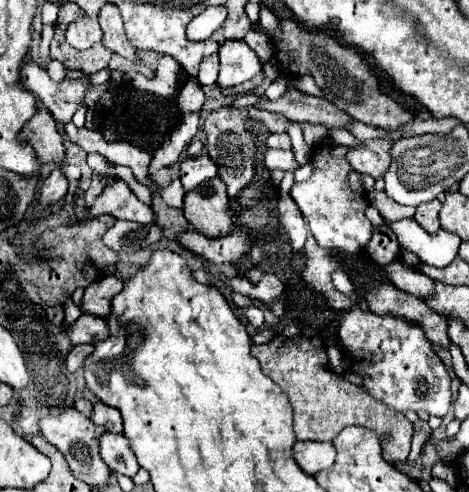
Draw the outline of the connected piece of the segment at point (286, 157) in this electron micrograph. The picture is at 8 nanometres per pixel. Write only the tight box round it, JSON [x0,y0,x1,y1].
[265,149,300,171]

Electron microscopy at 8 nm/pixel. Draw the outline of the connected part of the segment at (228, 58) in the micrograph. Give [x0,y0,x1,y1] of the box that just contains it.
[219,40,261,86]

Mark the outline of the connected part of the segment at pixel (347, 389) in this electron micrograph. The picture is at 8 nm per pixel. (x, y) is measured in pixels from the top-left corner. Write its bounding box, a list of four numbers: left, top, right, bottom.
[251,322,413,462]

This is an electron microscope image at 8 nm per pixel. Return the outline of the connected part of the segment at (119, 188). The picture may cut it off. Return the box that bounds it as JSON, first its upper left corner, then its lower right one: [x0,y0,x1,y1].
[97,180,157,224]

